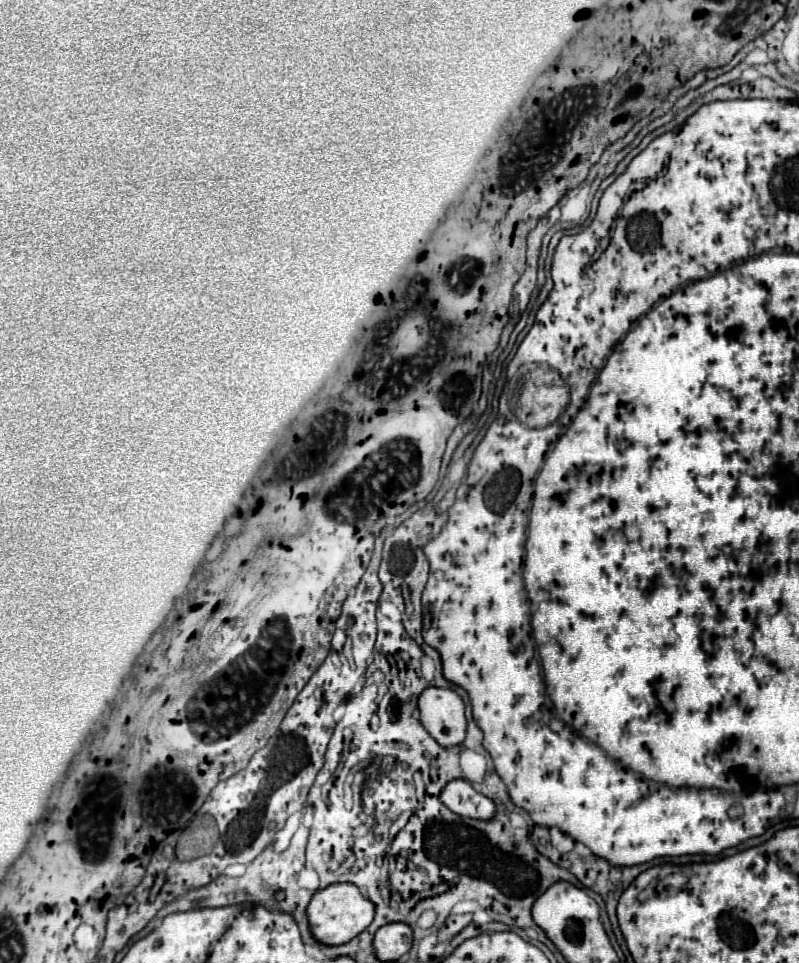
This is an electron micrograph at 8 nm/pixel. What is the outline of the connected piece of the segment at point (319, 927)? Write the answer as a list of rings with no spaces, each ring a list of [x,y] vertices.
[[[335,883],[319,889],[307,907],[307,919],[311,935],[323,945],[343,945],[357,937],[373,921],[373,903],[365,899],[361,889],[351,883]]]

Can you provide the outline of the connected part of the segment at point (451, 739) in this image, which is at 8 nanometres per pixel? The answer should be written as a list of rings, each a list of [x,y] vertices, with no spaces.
[[[427,687],[419,697],[421,725],[443,747],[461,745],[465,739],[465,705],[453,689]]]

